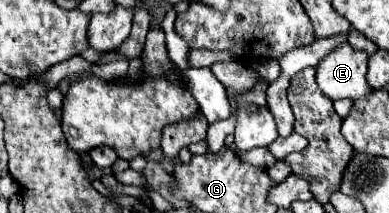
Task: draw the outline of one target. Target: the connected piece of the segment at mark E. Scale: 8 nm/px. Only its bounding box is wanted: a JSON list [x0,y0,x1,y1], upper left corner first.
[316,43,372,99]

